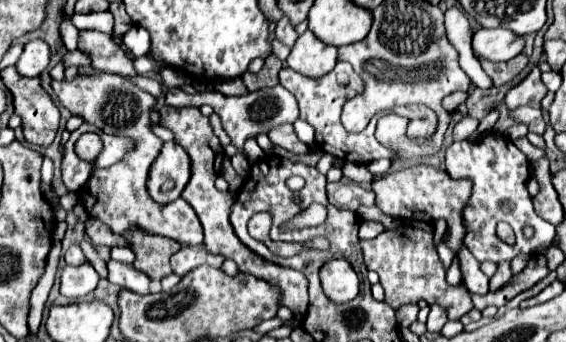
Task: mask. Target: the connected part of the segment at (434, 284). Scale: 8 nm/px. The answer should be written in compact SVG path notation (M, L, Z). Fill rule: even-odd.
M401 225L397 229L383 231L371 241L361 241L367 269L379 273L381 285L385 289L385 303L399 309L405 303L437 303L449 311L449 319L457 321L474 308L468 289L461 283L451 287L445 281L445 267L435 251L433 233L425 229L415 229Z

